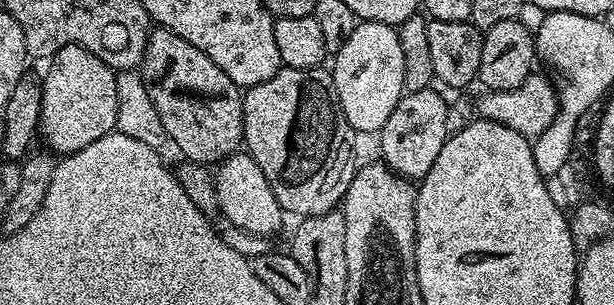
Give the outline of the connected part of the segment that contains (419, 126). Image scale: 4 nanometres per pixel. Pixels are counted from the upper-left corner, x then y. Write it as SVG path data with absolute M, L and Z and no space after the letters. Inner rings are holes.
M434 90L406 91L396 109L392 109L388 121L384 121L380 132L383 155L381 158L386 166L411 181L421 181L428 169L432 169L432 161L440 157L440 149L444 149L448 132L451 130L446 99Z

